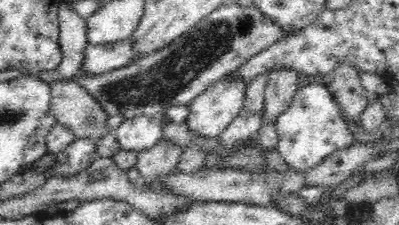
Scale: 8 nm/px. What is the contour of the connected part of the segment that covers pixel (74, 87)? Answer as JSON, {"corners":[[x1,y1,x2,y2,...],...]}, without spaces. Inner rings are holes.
{"corners":[[72,79,55,81,50,84,50,95,50,108,53,109,56,120,61,125,66,125,77,138,93,139,97,142,110,132,107,129,107,119,110,115,84,85]]}

